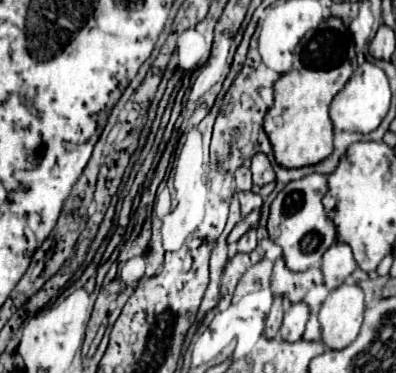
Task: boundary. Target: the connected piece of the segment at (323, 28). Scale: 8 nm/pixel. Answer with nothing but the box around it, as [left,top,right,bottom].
[264,18,356,168]

